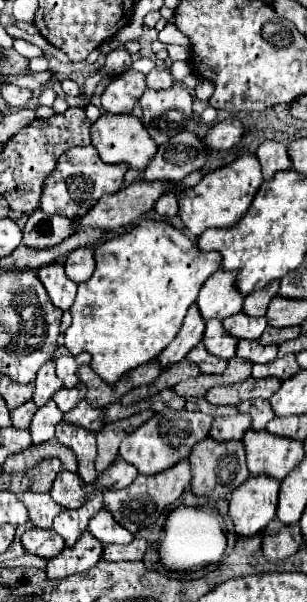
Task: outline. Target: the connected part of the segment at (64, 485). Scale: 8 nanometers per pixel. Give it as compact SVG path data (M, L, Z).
M61 471L53 483L51 497L63 509L79 509L87 501L93 489L95 489L93 485L83 485L77 473Z

